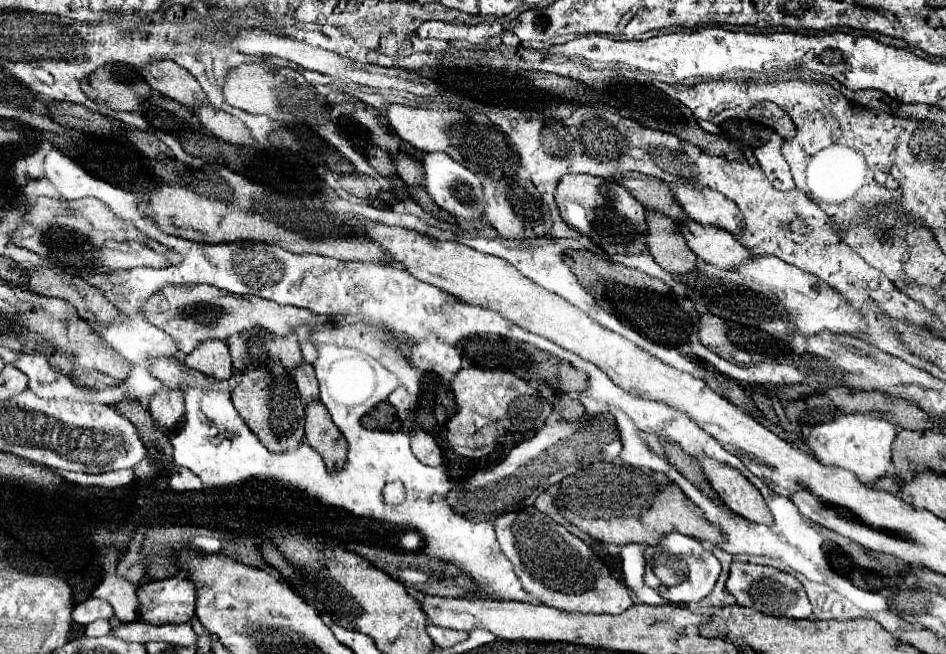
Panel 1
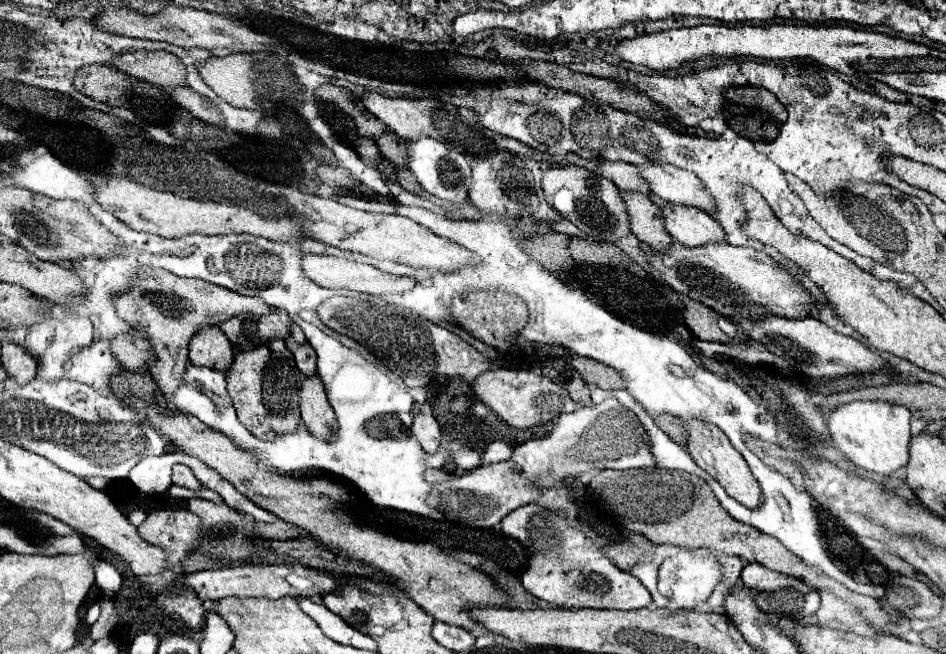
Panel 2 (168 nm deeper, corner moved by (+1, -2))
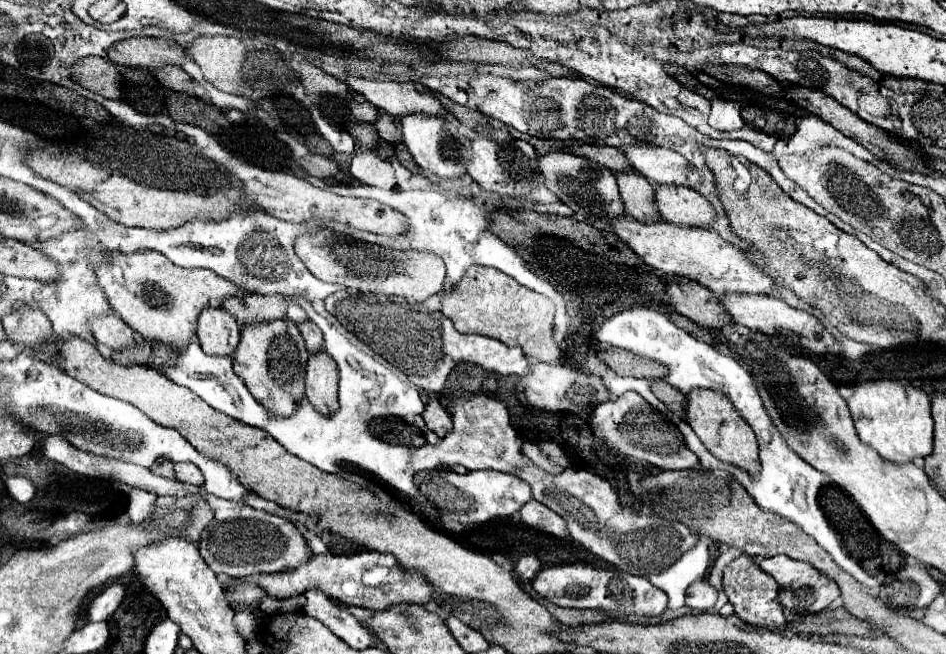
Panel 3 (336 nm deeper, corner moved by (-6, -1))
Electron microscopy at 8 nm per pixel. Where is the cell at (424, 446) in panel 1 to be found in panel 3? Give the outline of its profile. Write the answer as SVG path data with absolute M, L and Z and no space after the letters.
M431 399L423 411L423 419L425 419L425 425L429 431L433 431L439 439L447 437L447 433L451 431L453 427L453 421L451 421L451 415L439 405L437 399Z

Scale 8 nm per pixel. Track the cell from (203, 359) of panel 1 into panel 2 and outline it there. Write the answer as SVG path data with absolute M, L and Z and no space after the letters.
M218 326L202 328L190 340L190 362L226 372L234 360L234 346Z

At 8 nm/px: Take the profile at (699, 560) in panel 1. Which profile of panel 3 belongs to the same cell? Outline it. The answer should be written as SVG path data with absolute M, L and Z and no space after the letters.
M699 577L693 585L687 587L687 607L693 611L711 609L717 601L717 589L709 583L709 579Z

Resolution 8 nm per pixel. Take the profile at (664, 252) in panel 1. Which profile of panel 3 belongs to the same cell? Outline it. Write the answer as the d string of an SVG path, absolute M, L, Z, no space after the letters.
M617 173L617 185L627 213L643 223L661 219L655 205L655 189L641 173Z

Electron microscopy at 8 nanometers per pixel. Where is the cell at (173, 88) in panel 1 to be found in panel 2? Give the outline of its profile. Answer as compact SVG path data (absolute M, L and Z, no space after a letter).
M164 50L126 52L122 56L116 56L112 66L124 74L164 88L186 84L186 66L180 62L180 58Z

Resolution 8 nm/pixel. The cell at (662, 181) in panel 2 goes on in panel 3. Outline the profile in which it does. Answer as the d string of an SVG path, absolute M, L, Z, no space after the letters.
M631 147L625 149L625 155L631 165L653 185L683 185L699 189L703 183L699 171L675 151L659 147Z

